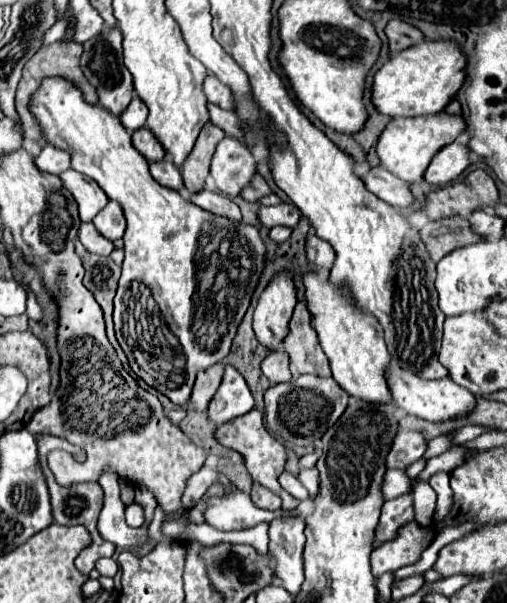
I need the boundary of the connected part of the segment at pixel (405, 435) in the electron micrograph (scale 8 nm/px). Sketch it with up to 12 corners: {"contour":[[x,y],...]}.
{"contour":[[398,431],[386,469],[406,469],[426,451],[416,431]]}

